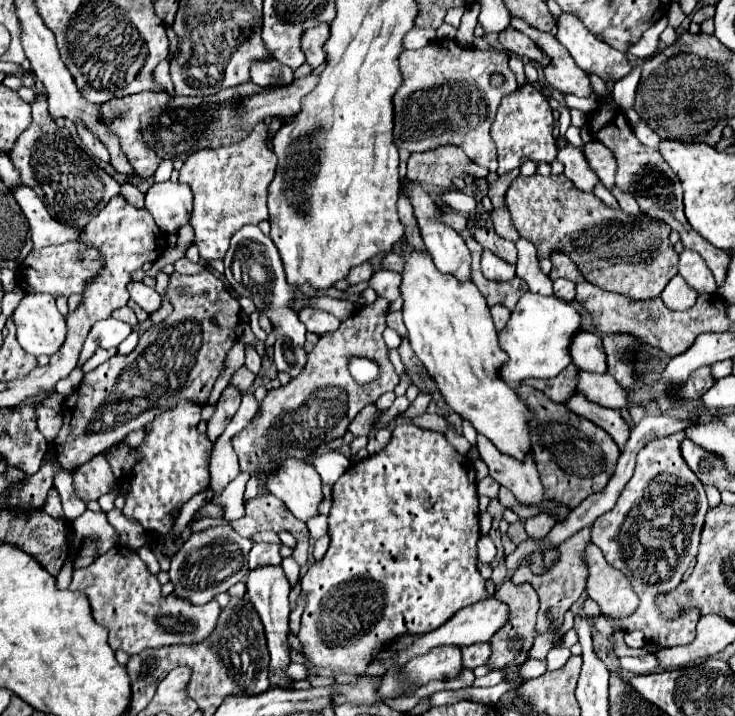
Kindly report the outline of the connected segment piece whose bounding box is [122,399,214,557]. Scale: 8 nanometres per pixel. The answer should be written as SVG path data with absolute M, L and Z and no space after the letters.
M180 399L176 407L162 411L152 423L144 427L146 439L138 445L138 463L132 467L130 475L126 475L122 481L130 485L128 493L124 495L124 509L122 513L140 523L144 531L158 533L164 537L162 543L162 555L172 557L178 547L176 539L180 535L174 535L174 523L176 523L176 511L196 493L202 493L210 485L210 453L212 453L212 441L206 439L204 433L198 433L200 423L200 403L192 403L186 399Z

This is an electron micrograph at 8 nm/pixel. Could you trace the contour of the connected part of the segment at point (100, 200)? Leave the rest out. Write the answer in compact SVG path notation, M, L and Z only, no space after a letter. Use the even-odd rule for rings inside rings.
M36 91L36 101L32 103L32 123L30 127L16 139L10 159L20 171L22 183L32 187L36 195L40 195L42 203L50 213L58 215L58 221L84 227L88 221L100 213L106 203L120 193L118 181L114 181L104 169L100 169L70 137L68 129L60 129L48 113L46 93Z

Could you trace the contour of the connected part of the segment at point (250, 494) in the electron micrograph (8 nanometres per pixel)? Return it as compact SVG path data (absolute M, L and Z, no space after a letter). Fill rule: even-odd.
M252 474L249 481L246 484L246 490L244 492L243 500L248 502L250 499L257 497L259 493L259 477L257 474Z

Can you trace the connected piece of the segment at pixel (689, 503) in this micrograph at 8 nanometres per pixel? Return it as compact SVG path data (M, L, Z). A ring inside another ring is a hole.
M672 433L648 441L638 453L634 477L624 487L616 507L600 515L592 525L592 543L602 549L612 567L630 579L640 597L640 605L630 617L590 619L604 637L612 635L614 627L620 627L622 631L640 629L648 643L660 647L684 645L696 637L696 623L700 621L700 611L696 611L696 607L680 611L674 619L662 617L660 607L656 607L656 595L668 593L680 585L686 569L696 561L704 515L710 509L704 485L680 457L680 441L684 437L684 433Z

